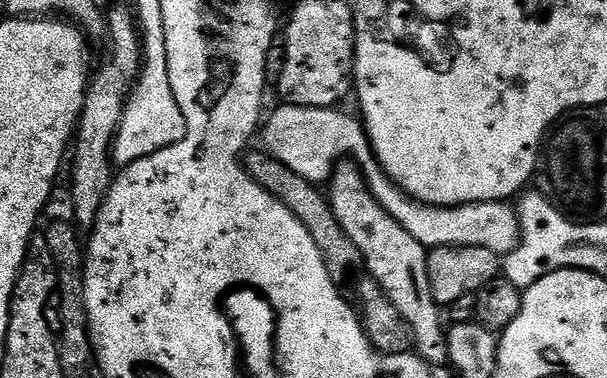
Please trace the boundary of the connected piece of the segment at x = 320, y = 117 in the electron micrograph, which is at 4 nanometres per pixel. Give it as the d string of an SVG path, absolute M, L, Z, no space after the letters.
M289 106L279 107L266 115L261 126L262 145L271 157L281 160L285 168L293 168L297 176L316 184L328 181L333 168L350 156L363 170L365 180L373 196L417 240L428 248L436 246L464 246L465 248L489 248L489 252L500 256L511 254L518 248L520 240L519 220L516 207L507 202L474 202L464 206L430 206L410 198L390 178L375 159L367 130L354 113L346 114L343 108L330 106Z

